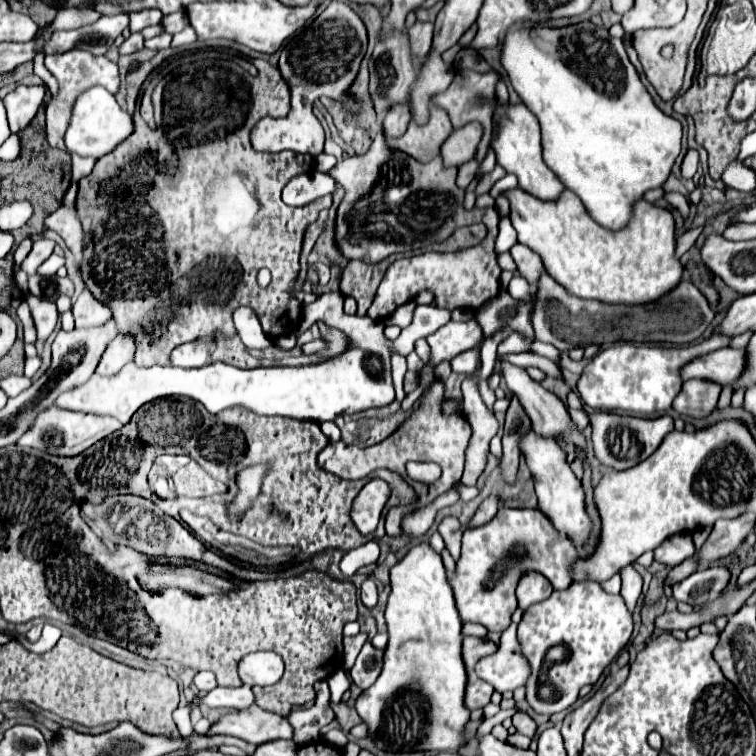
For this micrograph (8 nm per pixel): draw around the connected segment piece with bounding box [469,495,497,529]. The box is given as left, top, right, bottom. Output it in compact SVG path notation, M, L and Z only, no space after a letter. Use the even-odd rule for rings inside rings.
M489 495L489 497L479 505L477 513L471 517L469 527L473 529L473 527L481 527L481 525L489 523L489 521L495 517L495 513L497 513L497 495Z

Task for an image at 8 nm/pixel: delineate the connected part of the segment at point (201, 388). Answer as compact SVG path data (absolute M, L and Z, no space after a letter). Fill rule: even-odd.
M339 291L335 293L323 293L319 295L319 299L315 303L311 303L312 307L318 308L316 313L311 315L319 315L319 319L323 319L325 325L339 329L343 335L347 335L349 339L349 347L347 351L343 351L337 357L331 357L327 361L321 361L317 365L303 365L303 367L255 367L255 369L237 369L231 367L227 363L209 363L205 367L199 369L181 369L181 367L149 367L149 369L141 369L137 367L133 361L127 363L117 375L113 377L101 377L97 373L91 375L91 379L87 383L83 383L81 387L75 387L73 391L65 391L65 395L57 397L57 407L61 409L71 409L71 411L83 411L89 415L98 415L103 417L115 417L121 423L127 423L131 419L131 415L145 403L153 401L153 399L161 399L161 397L173 397L173 395L183 395L189 399L195 399L199 403L205 405L205 409L209 413L219 413L223 409L229 407L245 407L257 415L281 415L281 417L291 417L291 419L309 419L309 421L333 421L337 415L343 413L357 413L369 407L381 407L381 405L389 405L395 399L395 389L393 389L393 381L391 381L391 355L399 353L399 355L407 355L413 349L413 343L419 337L427 337L433 331L437 331L439 327L443 327L445 323L451 321L451 311L443 311L439 307L433 305L417 305L413 311L413 321L401 331L401 335L395 341L385 339L383 330L384 323L382 321L373 321L367 315L359 317L359 315L345 315L343 313L343 297Z

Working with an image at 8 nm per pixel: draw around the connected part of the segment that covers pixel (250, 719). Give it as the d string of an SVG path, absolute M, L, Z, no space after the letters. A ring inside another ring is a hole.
M251 705L247 709L223 715L209 727L207 737L211 735L229 735L253 745L261 745L275 739L291 739L293 729L285 717Z

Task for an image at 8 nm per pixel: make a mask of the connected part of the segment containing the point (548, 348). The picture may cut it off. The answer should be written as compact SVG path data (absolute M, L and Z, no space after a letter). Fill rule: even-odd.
M537 341L537 343L533 343L533 351L537 351L539 355L543 355L547 359L551 359L553 363L559 363L559 351L553 345L545 345L545 343Z

